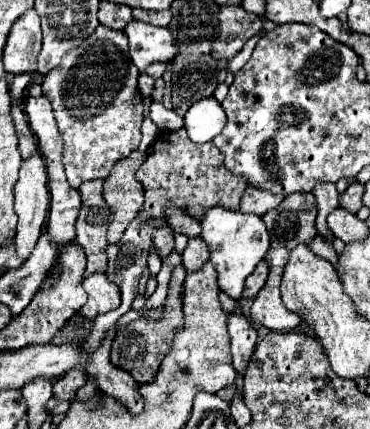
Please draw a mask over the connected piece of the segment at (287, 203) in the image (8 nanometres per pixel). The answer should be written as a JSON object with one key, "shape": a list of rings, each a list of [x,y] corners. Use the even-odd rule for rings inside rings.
{"shape":[[[286,196],[274,212],[262,216],[272,248],[296,248],[298,244],[310,244],[312,238],[318,236],[316,232],[316,198],[310,196]]]}

